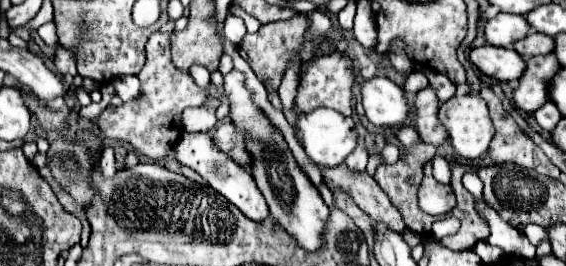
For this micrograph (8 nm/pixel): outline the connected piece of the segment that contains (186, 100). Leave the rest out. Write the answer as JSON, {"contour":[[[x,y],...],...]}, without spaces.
{"contour":[[[152,33],[146,43],[146,63],[138,73],[140,79],[140,95],[122,103],[118,107],[106,107],[98,117],[98,127],[104,137],[112,141],[126,143],[138,155],[148,157],[152,161],[166,161],[172,155],[184,127],[182,127],[182,111],[186,107],[204,105],[204,91],[196,87],[194,79],[188,73],[178,71],[170,63],[170,33]]]}

